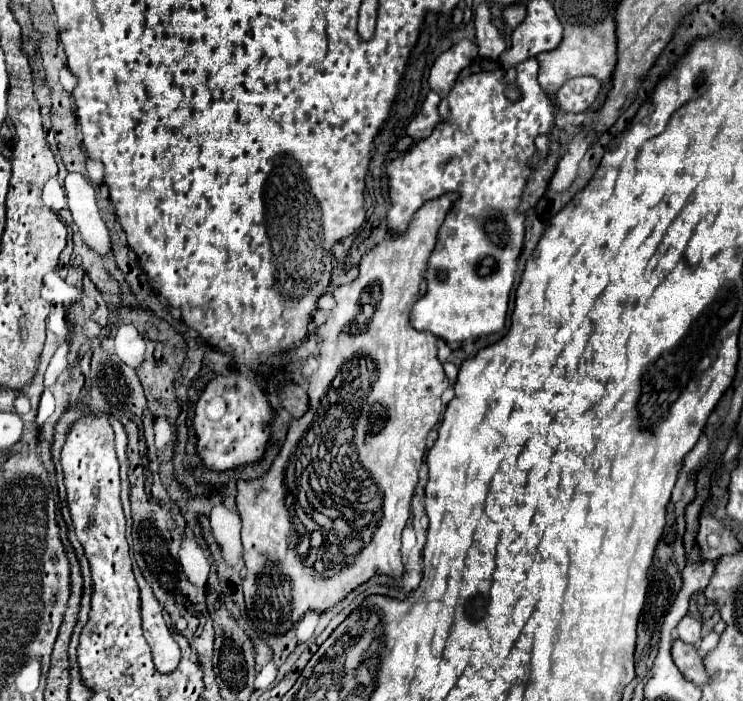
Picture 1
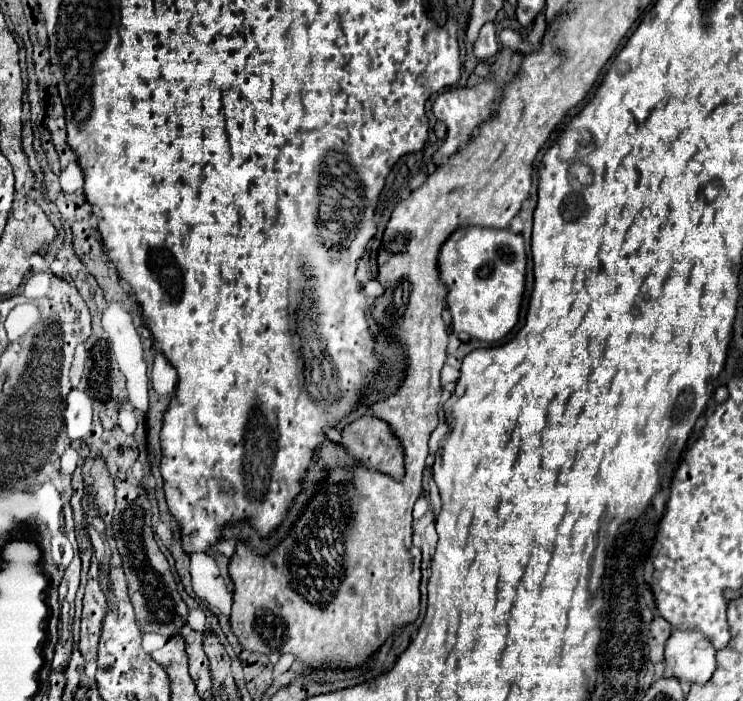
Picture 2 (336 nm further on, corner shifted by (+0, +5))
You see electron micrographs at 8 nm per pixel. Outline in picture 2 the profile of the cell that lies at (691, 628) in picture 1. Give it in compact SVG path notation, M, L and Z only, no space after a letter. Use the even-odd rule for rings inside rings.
M675 628L665 650L663 676L675 676L681 682L707 682L715 672L717 650L703 632Z

